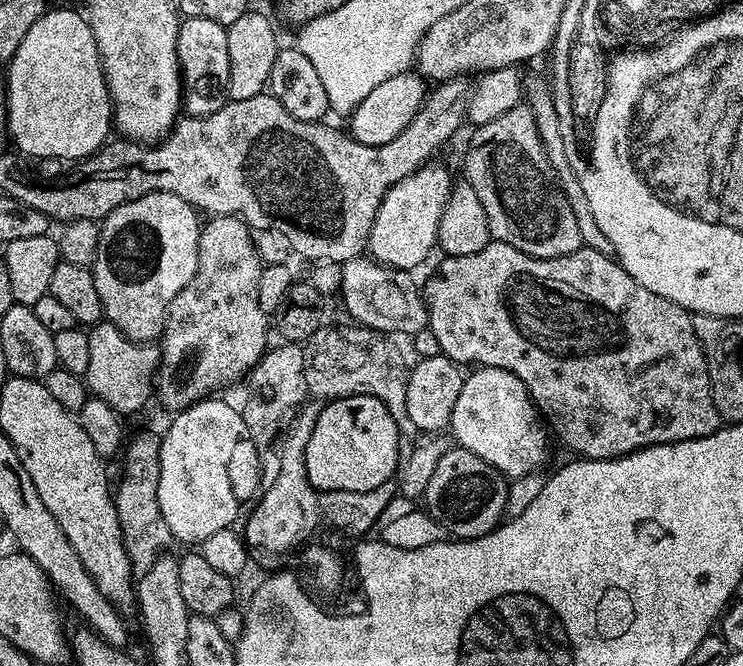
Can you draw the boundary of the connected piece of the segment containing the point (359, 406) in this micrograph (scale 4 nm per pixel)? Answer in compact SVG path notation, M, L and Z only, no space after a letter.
M350 396L321 407L304 451L304 473L317 493L374 490L397 475L398 465L398 428L378 398Z

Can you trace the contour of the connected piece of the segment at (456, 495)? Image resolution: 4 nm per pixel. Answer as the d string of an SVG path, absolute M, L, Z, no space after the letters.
M452 446L440 459L438 466L434 466L434 474L430 478L430 486L426 486L422 504L445 533L461 540L473 540L486 535L505 519L508 486L509 481L505 476L494 466L482 462L478 454Z

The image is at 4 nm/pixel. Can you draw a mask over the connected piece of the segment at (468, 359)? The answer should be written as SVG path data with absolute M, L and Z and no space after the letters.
M492 240L482 250L478 250L478 254L466 254L465 256L449 256L443 257L444 261L436 268L436 273L428 280L428 285L423 285L422 295L424 304L428 308L428 329L433 332L434 337L438 338L438 346L441 353L447 356L449 360L461 366L480 365L486 368L501 368L507 372L513 372L519 380L526 386L526 390L530 394L530 398L536 403L536 410L546 421L547 427L565 444L566 447L580 458L589 460L616 460L620 456L625 456L631 452L635 452L638 448L648 448L651 444L673 444L674 442L682 442L683 440L693 440L694 438L702 438L714 434L722 426L722 421L718 410L714 406L714 398L712 397L712 383L710 382L710 374L708 373L708 363L704 357L702 346L698 342L698 334L694 334L694 326L692 325L693 313L686 311L682 306L678 306L674 302L670 302L666 298L662 298L658 294L654 294L650 290L646 290L646 286L638 286L638 282L634 282L634 278L630 278L630 274L626 274L626 270L611 255L599 253L598 250L582 246L578 250L574 250L565 256L555 256L554 258L540 259L539 256L527 256L522 250L518 250L514 246L510 246L501 240Z

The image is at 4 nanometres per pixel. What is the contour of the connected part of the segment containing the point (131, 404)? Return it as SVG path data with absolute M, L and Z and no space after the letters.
M101 319L99 324L87 329L90 346L89 368L86 373L86 387L93 397L106 402L107 406L121 417L131 412L140 412L154 396L156 371L160 365L160 350L155 343L137 344L126 338L109 320Z

